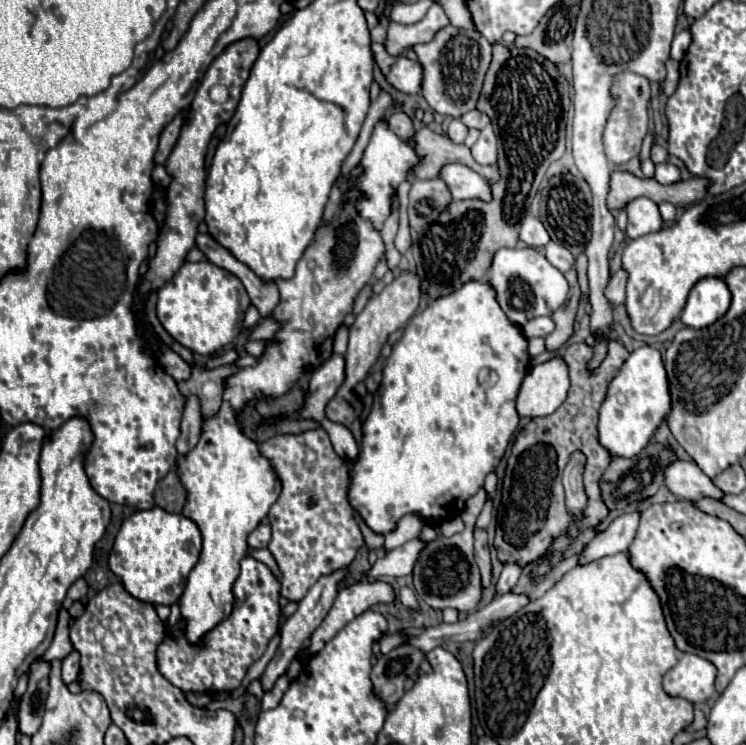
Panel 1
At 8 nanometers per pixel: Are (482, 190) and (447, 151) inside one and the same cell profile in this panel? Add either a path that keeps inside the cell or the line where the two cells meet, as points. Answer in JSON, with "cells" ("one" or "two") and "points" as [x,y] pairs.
{"cells":"two","points":[[439,178],[443,166],[446,166],[448,163],[461,163],[462,165],[467,165],[487,180]]}

